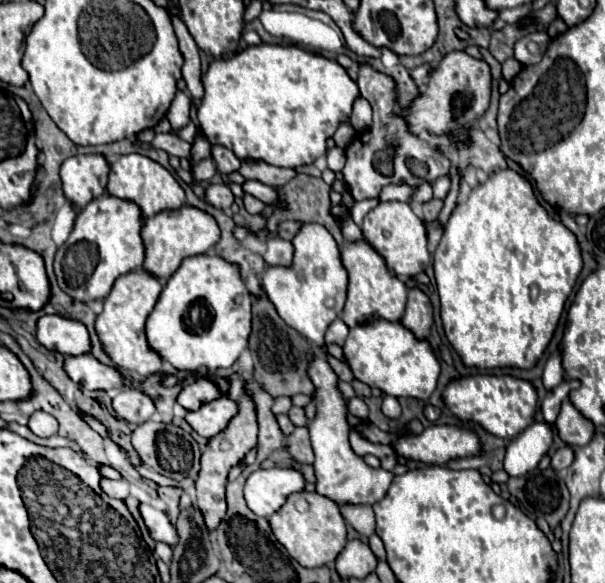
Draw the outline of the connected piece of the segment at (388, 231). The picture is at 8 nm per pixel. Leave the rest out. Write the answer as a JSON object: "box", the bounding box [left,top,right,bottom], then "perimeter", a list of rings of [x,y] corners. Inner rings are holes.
{"box":[362,202,430,276],"perimeter":[[[380,202],[364,218],[362,232],[364,240],[370,242],[376,248],[376,252],[384,256],[388,268],[398,276],[416,276],[424,272],[424,268],[430,264],[426,224],[422,222],[422,218],[416,216],[408,202]]]}

